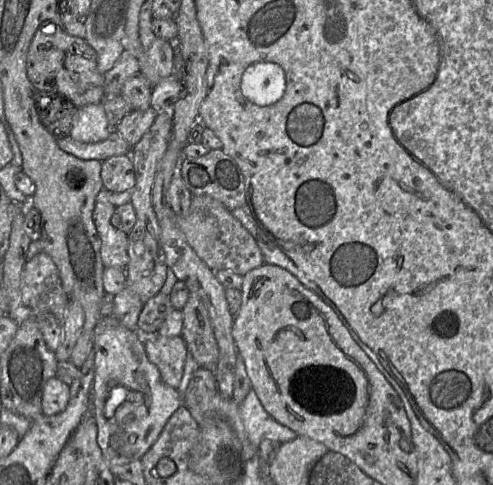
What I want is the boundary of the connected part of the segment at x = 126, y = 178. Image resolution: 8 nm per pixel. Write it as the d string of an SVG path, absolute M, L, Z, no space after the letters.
M130 154L113 156L101 162L101 179L105 189L123 192L134 188L135 172Z

